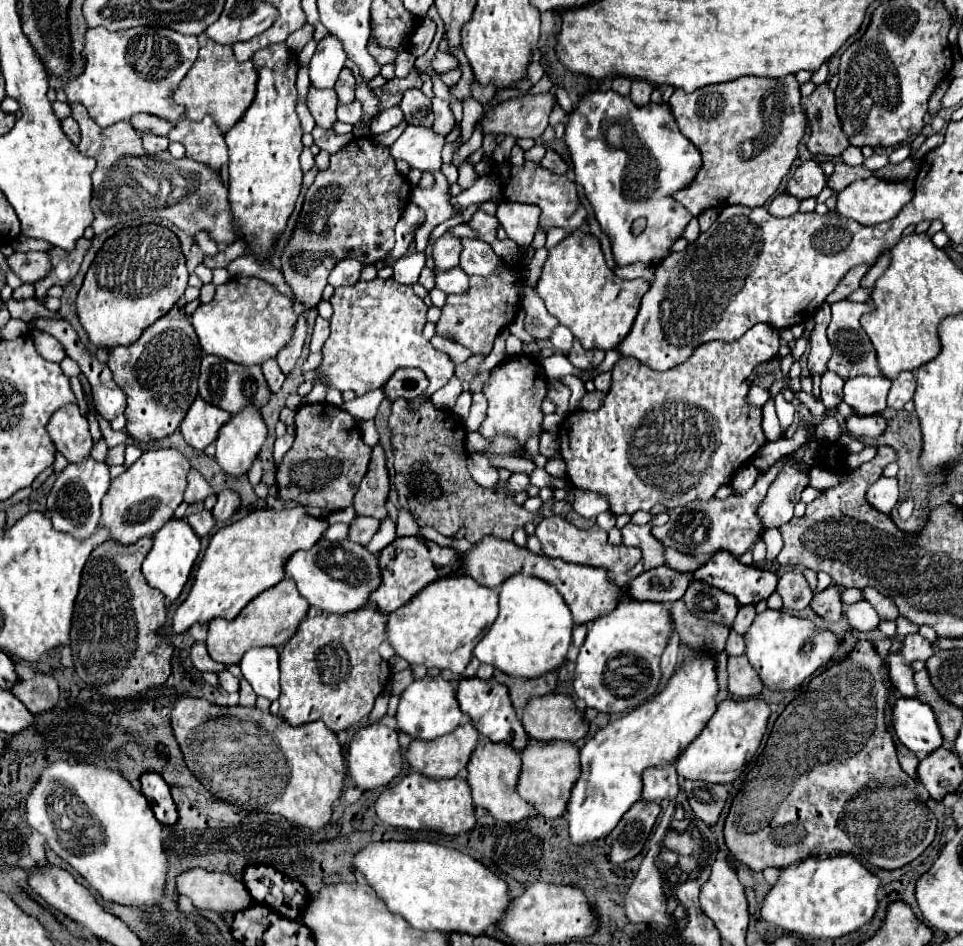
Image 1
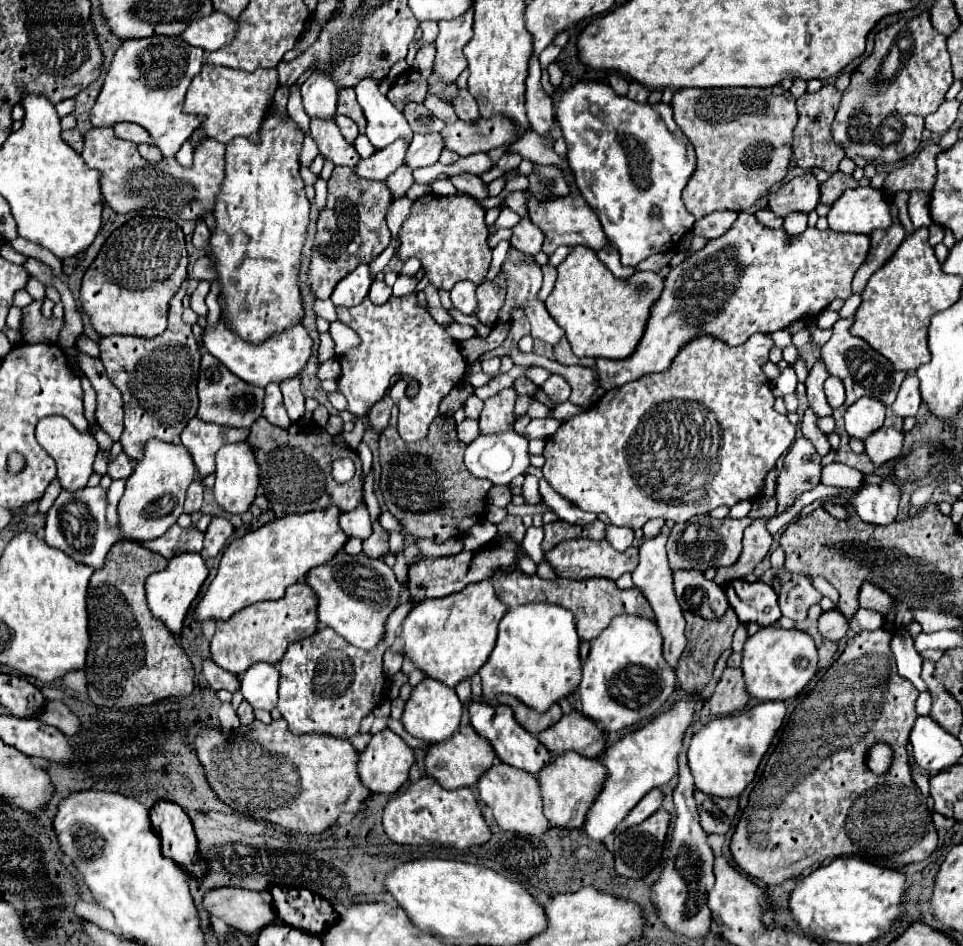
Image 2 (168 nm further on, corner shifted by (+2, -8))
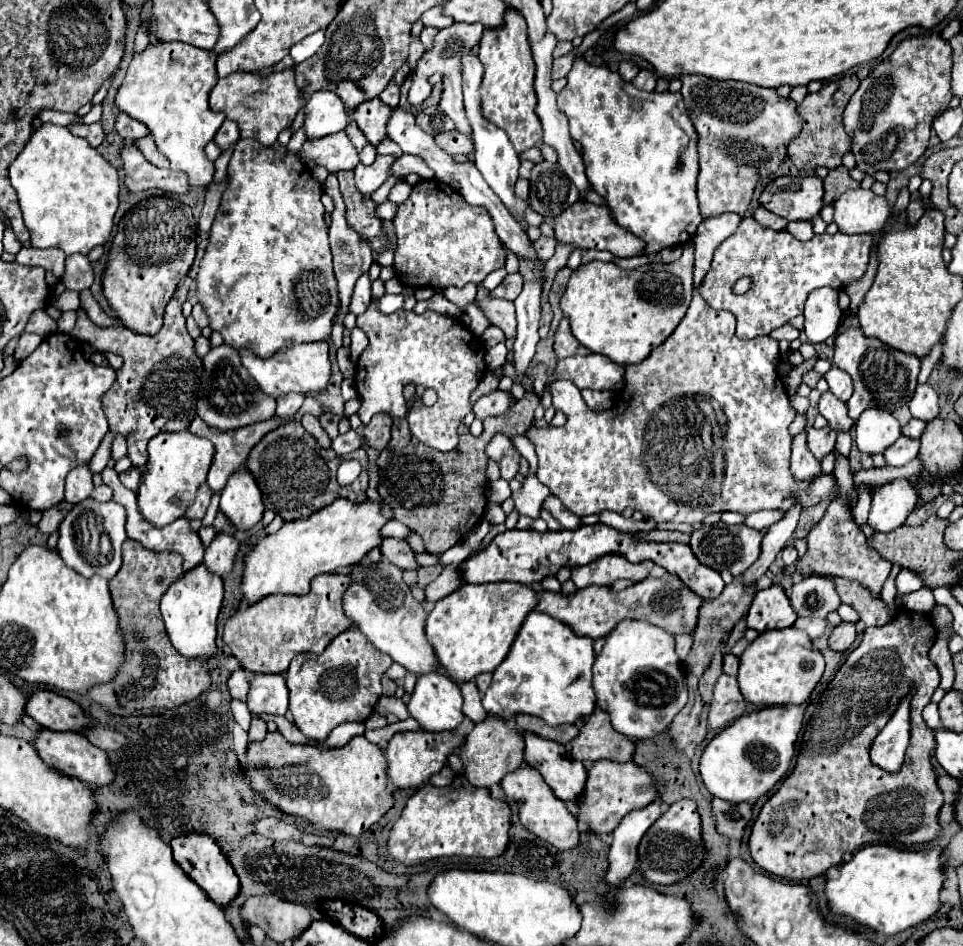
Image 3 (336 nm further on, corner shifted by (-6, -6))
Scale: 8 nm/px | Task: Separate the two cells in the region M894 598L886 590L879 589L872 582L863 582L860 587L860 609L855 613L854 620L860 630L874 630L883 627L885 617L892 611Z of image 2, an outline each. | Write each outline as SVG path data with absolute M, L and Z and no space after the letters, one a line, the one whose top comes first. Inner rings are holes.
M863 582L860 587L860 608L875 610L883 617L887 617L892 611L894 598L886 590L879 589L872 582Z
M860 608L854 617L855 622L859 625L860 630L874 630L877 627L883 627L885 617L875 610Z

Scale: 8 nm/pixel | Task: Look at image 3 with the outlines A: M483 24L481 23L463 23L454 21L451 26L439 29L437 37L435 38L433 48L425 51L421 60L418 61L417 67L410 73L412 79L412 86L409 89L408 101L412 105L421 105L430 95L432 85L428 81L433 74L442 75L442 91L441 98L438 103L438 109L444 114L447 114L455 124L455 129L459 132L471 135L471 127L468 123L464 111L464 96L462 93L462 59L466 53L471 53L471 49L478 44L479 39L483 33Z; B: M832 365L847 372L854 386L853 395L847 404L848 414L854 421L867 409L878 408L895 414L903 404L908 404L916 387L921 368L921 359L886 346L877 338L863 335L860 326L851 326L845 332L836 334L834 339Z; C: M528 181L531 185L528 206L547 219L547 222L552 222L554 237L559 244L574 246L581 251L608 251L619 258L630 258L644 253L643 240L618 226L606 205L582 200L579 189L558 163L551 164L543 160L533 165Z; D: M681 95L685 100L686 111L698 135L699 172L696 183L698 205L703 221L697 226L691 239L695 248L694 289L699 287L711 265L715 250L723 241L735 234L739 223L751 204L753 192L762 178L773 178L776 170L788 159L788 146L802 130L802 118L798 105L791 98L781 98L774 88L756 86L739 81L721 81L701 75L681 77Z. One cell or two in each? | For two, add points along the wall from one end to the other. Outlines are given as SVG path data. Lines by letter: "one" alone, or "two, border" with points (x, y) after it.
A: one
B: one
C: two, border (580, 198), (563, 209), (551, 221)
D: two, border (742, 216), (735, 211), (725, 211), (704, 218)

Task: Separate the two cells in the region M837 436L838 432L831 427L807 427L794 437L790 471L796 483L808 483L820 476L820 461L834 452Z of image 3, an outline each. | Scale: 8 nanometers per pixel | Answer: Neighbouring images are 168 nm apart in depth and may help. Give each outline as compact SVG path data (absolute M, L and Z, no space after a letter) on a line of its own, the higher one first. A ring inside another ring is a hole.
M831 427L806 428L806 445L810 455L821 461L824 456L834 452L838 432Z
M806 429L799 432L792 441L790 471L796 483L814 481L822 473L821 463L808 451L806 445Z

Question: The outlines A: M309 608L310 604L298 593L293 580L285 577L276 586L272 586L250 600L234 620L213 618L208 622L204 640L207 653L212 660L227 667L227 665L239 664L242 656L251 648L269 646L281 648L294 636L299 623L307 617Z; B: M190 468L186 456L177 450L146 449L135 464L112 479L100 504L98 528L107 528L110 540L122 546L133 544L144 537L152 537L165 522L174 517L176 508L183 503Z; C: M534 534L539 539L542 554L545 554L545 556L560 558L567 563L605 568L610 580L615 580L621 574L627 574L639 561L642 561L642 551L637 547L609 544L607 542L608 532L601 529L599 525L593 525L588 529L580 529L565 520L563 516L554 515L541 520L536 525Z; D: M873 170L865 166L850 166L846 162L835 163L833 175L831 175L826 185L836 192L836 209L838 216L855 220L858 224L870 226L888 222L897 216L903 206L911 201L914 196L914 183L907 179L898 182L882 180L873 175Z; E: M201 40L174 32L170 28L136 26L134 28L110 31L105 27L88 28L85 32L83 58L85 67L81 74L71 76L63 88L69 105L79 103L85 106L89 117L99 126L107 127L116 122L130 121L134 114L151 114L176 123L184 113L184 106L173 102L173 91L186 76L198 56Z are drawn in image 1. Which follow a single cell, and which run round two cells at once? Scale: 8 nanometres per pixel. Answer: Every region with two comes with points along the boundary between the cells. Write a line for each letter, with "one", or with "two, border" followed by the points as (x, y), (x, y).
A: one
B: one
C: one
D: two, border (873, 176), (870, 175), (863, 179), (857, 179), (836, 193)
E: one

